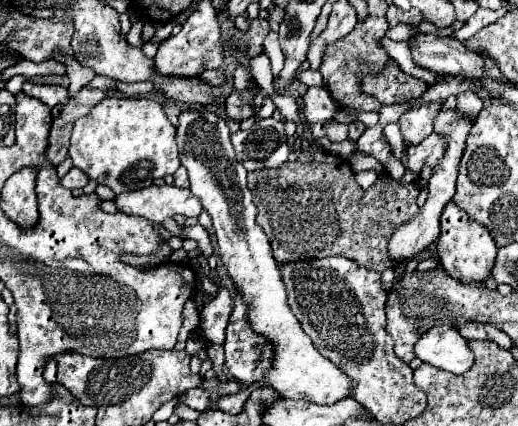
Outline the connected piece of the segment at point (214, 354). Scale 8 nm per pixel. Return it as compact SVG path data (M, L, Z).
M211 345L210 347L211 348L207 349L207 355L209 355L208 357L212 361L212 369L216 372L217 377L221 381L228 380L223 372L223 365L225 362L223 345Z

